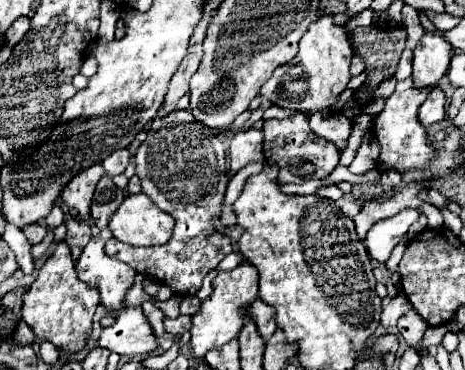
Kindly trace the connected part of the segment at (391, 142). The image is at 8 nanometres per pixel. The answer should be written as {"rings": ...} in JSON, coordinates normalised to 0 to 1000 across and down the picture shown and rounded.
{"rings":[[[888,214],[854,219],[849,251],[828,273],[828,295],[802,322],[802,359],[819,386],[819,419],[815,419],[815,446],[837,446],[849,462],[880,462],[880,457],[918,457],[935,424],[931,397],[918,381],[914,343],[901,332],[897,300],[918,268],[927,235],[901,241],[888,230]]]}

